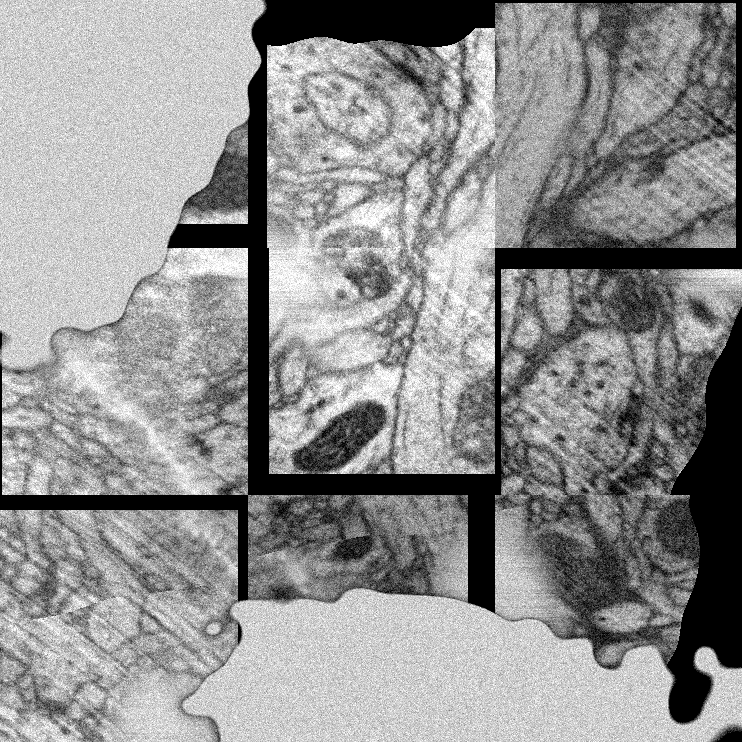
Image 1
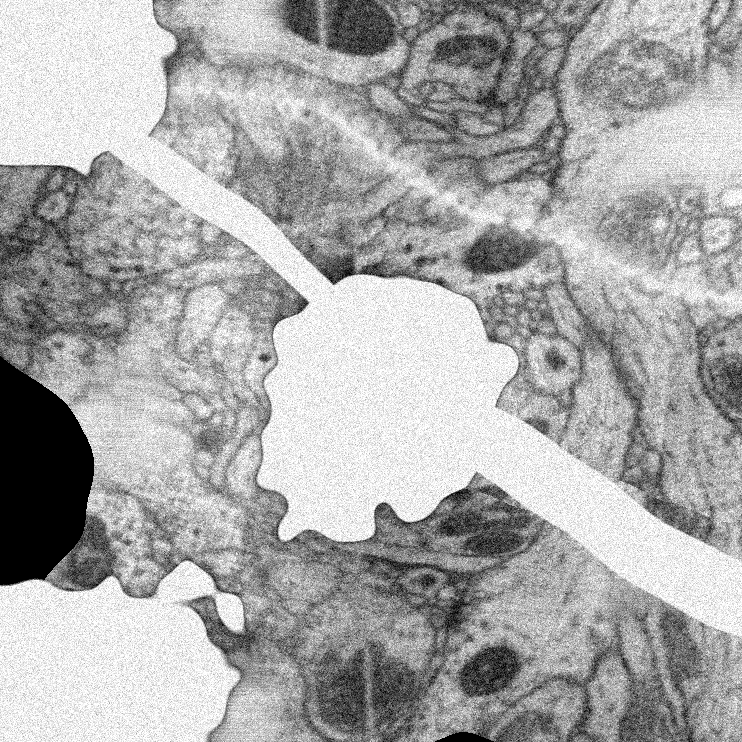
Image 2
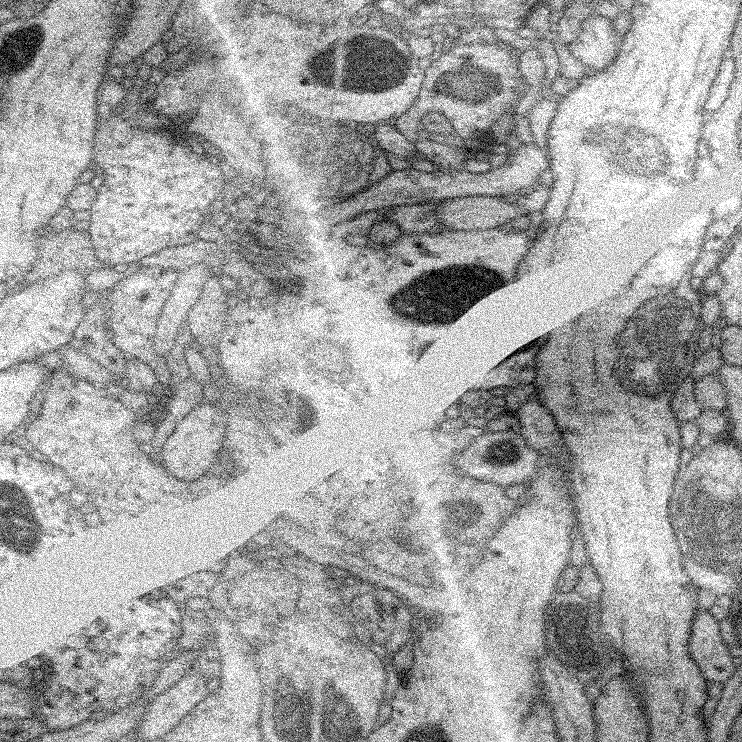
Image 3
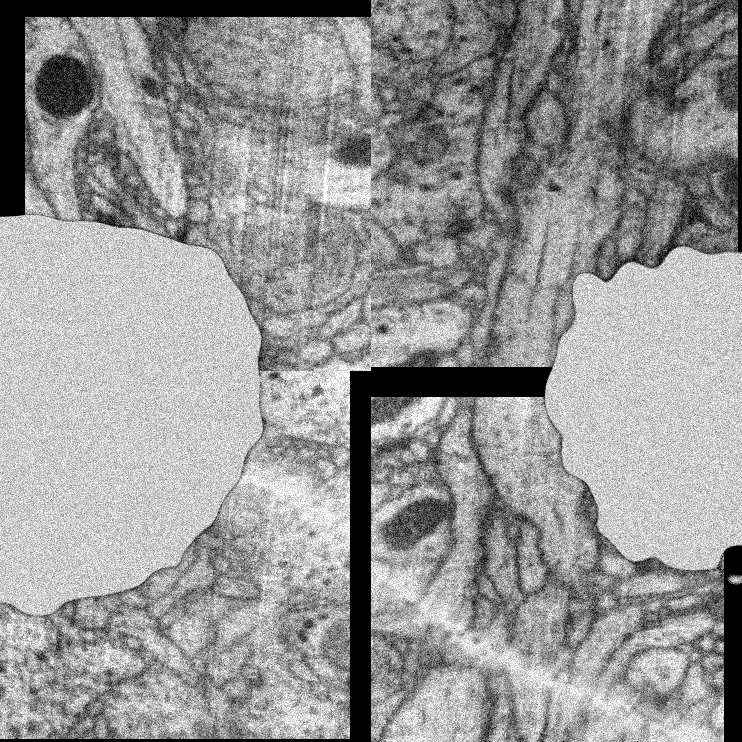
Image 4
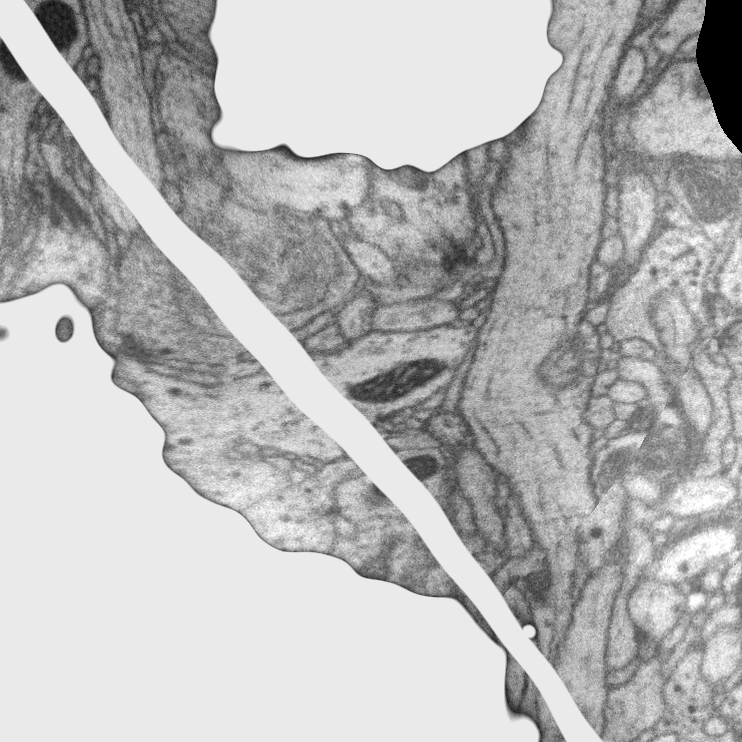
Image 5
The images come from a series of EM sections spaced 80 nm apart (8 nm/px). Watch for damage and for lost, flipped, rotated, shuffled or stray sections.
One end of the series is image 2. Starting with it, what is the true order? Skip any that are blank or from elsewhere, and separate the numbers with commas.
2, 3, 1, 5, 4

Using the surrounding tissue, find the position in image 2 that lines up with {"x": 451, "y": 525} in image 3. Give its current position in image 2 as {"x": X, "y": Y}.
{"x": 514, "y": 518}

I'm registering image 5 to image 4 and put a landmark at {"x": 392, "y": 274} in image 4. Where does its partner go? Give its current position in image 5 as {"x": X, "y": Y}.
{"x": 395, "y": 304}

